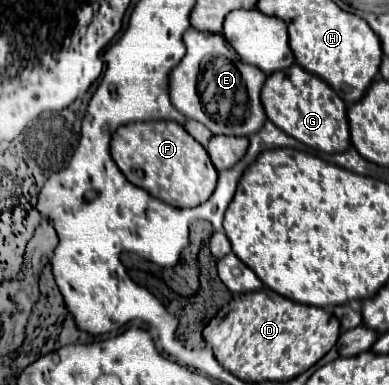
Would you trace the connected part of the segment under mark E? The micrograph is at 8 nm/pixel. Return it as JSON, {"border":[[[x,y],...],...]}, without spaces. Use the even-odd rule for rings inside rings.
{"border":[[[190,28],[184,34],[184,44],[186,56],[170,72],[170,100],[174,108],[186,118],[202,122],[212,134],[250,136],[258,132],[266,122],[266,112],[260,102],[266,74],[246,64],[222,34]]]}

